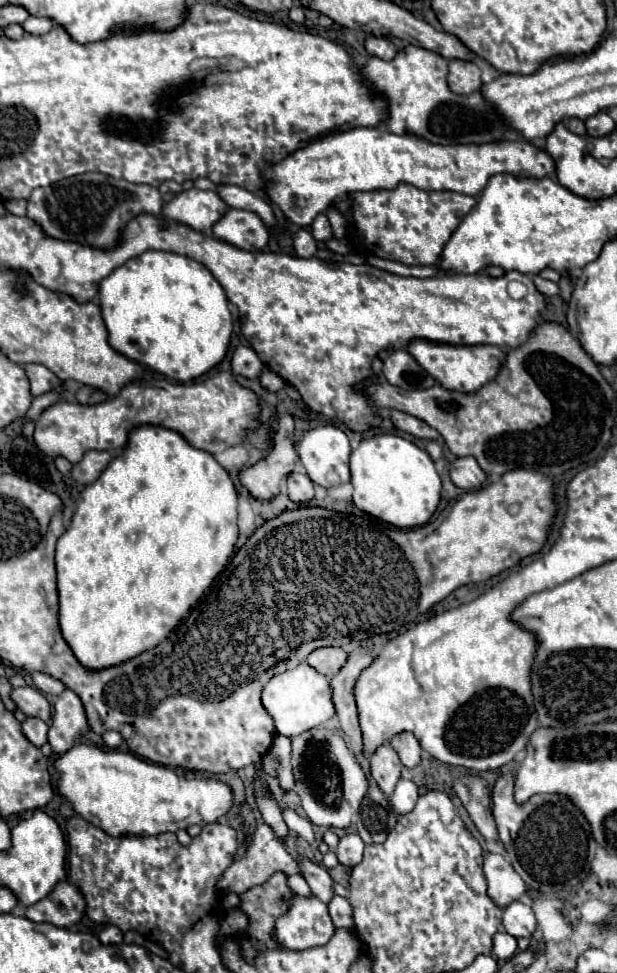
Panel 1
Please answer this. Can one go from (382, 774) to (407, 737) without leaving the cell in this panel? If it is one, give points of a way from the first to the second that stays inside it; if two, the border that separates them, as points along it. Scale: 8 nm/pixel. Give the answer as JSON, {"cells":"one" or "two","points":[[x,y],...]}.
{"cells":"two","points":[[390,741],[391,746],[397,751],[397,754],[399,755],[399,758],[401,759],[401,762],[403,763],[404,767]]}

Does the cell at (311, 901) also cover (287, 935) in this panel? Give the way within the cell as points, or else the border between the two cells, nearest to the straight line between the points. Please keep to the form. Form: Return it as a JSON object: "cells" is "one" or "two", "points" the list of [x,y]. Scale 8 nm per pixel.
{"cells":"one","points":[[295,914]]}

